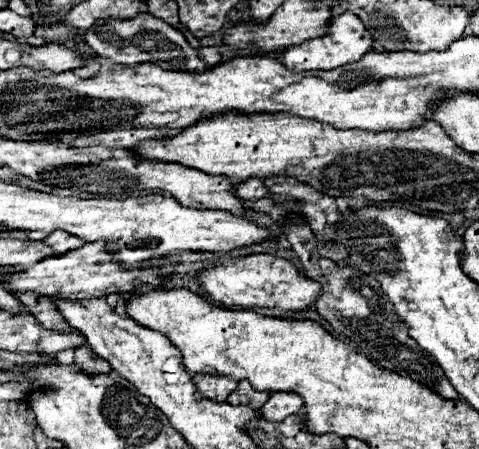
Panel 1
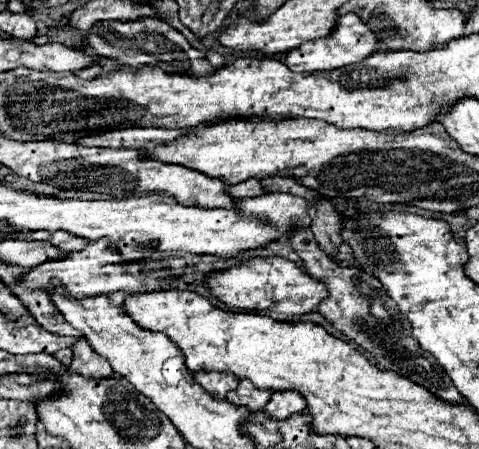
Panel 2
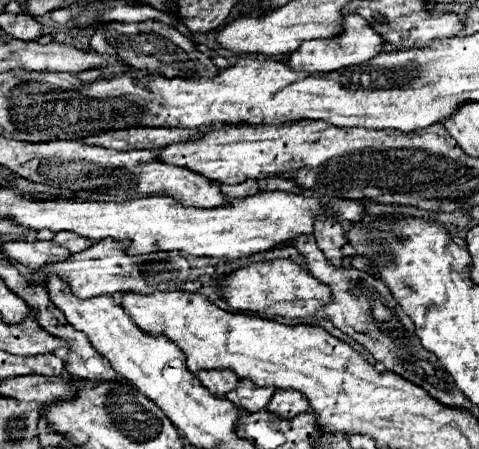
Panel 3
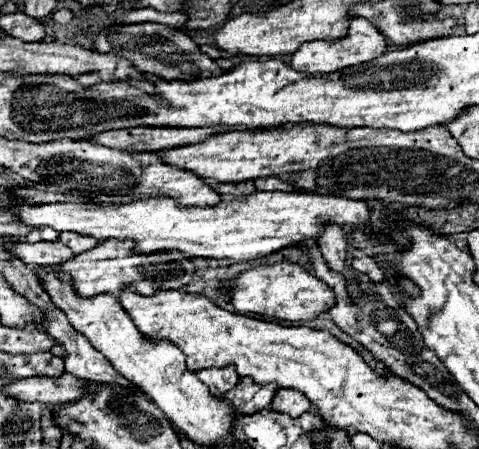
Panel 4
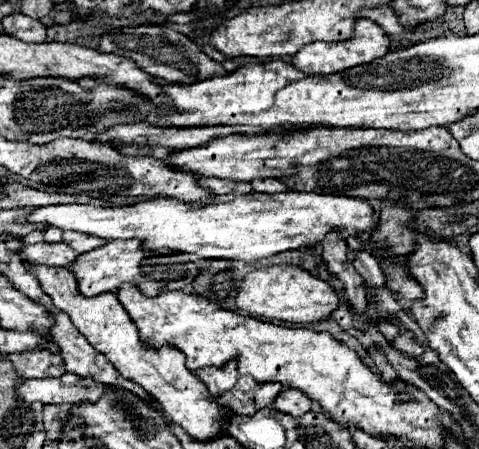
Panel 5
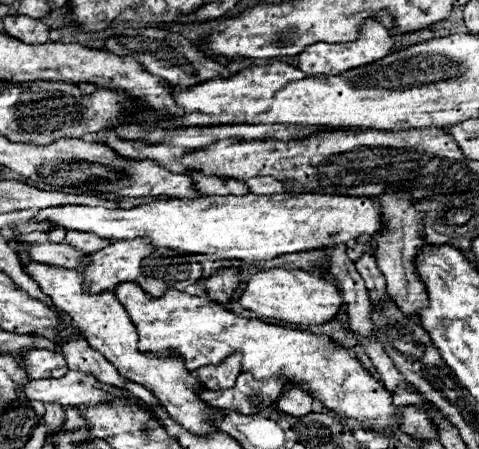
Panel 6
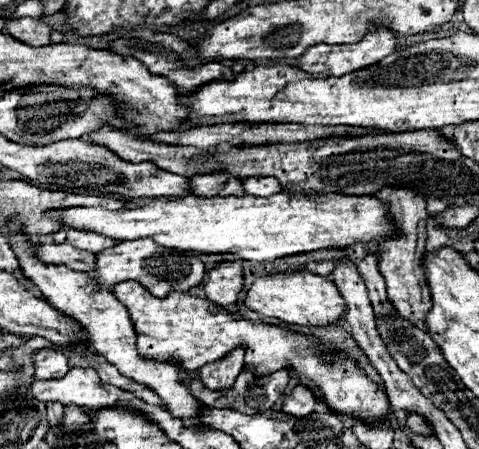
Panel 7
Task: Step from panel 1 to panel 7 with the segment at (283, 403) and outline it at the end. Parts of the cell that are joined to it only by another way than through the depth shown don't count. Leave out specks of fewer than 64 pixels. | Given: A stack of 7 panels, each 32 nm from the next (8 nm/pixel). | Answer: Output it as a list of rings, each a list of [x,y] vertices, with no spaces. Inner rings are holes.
[[[298,384],[284,400],[282,404],[282,410],[290,416],[296,416],[296,418],[302,418],[302,416],[308,416],[314,412],[314,402],[316,402],[316,396],[312,396],[312,392],[308,392],[308,388],[304,388],[302,384]]]

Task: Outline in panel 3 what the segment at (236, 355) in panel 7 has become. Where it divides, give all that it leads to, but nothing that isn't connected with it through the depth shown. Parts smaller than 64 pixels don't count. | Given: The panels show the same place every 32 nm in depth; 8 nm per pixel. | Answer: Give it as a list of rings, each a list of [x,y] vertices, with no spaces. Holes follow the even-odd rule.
[[[196,372],[196,378],[208,392],[216,398],[224,398],[226,392],[234,390],[238,384],[238,376],[232,376],[232,372]]]

